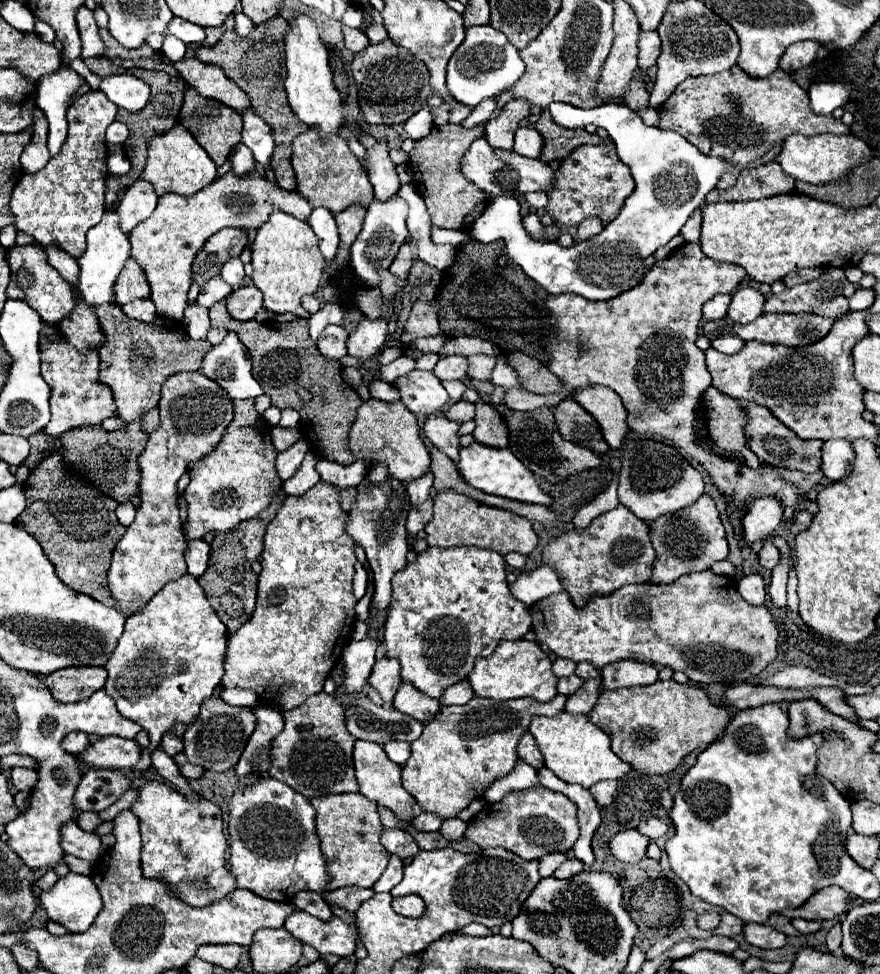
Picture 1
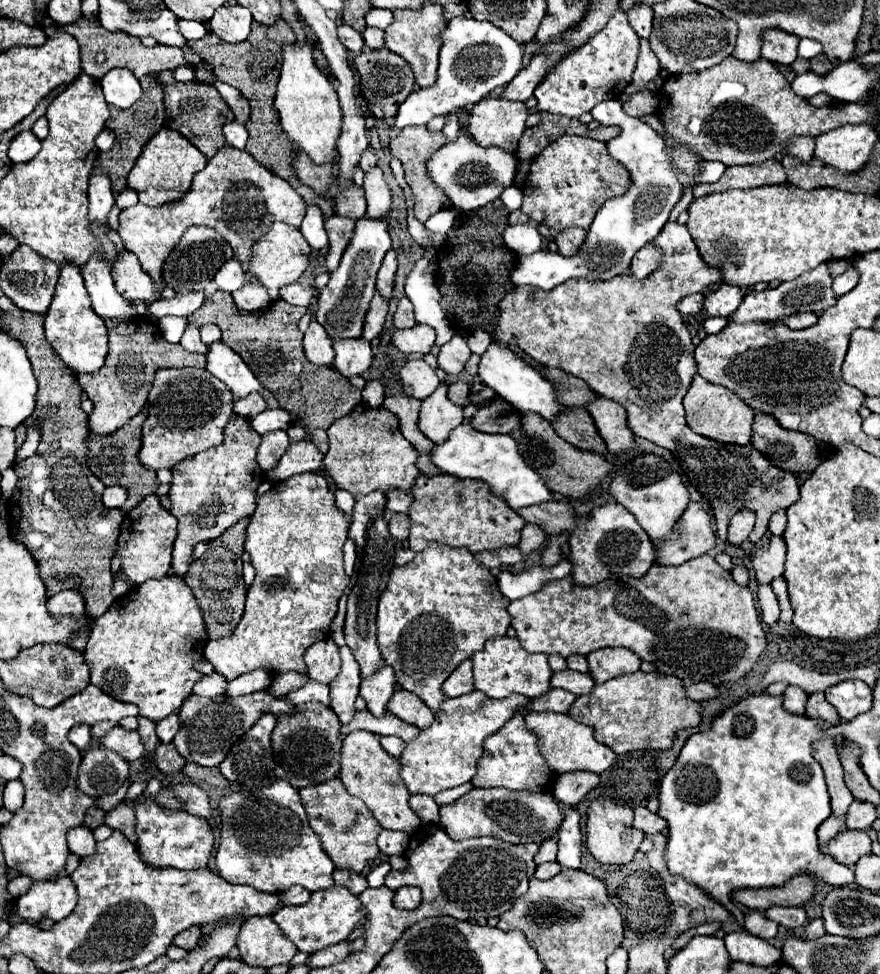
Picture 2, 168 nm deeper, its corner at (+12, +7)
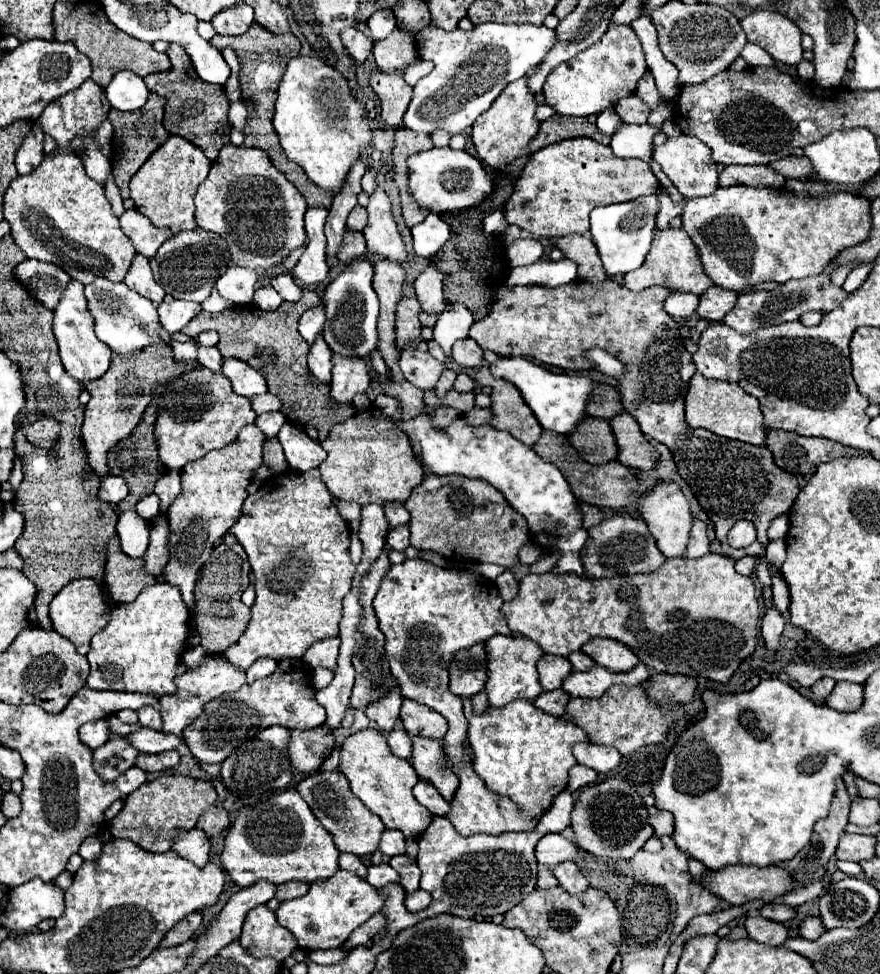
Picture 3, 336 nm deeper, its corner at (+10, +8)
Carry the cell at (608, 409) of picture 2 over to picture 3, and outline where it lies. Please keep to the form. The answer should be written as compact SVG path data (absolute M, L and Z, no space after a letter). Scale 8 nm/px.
M628 412L614 416L610 420L610 426L618 442L618 462L636 470L656 468L656 464L660 462L660 454L640 432L638 422Z

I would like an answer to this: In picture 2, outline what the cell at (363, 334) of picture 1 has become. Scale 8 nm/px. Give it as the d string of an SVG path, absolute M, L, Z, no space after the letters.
M364 337L334 341L332 347L336 351L334 367L344 377L362 375L372 365L372 357L374 357L372 355L372 347L370 347L370 341L366 341Z

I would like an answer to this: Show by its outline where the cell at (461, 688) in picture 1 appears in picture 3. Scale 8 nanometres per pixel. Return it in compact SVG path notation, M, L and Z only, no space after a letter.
M474 644L454 654L450 662L450 692L460 698L470 698L484 690L488 680L488 654L486 644Z

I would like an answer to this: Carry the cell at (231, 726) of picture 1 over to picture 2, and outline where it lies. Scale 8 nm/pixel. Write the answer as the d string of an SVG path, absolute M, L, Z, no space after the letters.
M268 691L250 693L250 695L242 695L242 697L190 695L184 701L184 705L180 707L180 713L178 713L180 731L174 735L172 743L186 761L192 761L192 763L202 765L202 767L216 767L224 761L230 747L250 729L250 725L256 723L256 719L262 713L268 713L268 711L274 713L274 715L292 713L294 711L292 707L294 705L290 705L284 697L276 699Z

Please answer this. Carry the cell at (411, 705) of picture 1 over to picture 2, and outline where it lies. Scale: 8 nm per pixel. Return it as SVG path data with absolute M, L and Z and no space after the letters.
M396 689L392 701L388 701L388 711L400 717L402 721L416 725L418 729L424 729L434 721L432 709L428 709L424 701L420 701L420 697L404 689Z

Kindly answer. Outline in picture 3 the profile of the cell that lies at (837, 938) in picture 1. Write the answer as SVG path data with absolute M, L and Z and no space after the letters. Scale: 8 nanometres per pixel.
M806 918L802 924L800 924L800 934L806 938L806 940L818 940L824 932L824 926L822 926L822 920L820 918Z

